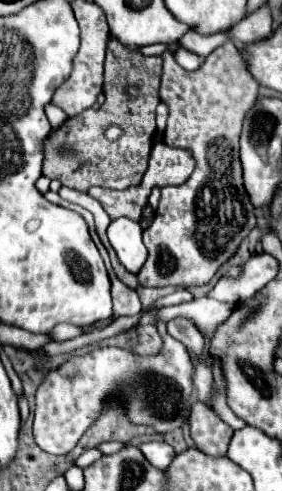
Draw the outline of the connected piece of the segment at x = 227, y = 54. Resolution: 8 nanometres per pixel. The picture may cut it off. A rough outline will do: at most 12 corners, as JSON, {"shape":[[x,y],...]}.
{"shape":[[233,43],[189,73],[161,55],[163,141],[195,171],[163,187],[131,289],[211,281],[257,225],[239,135],[257,81]]}

